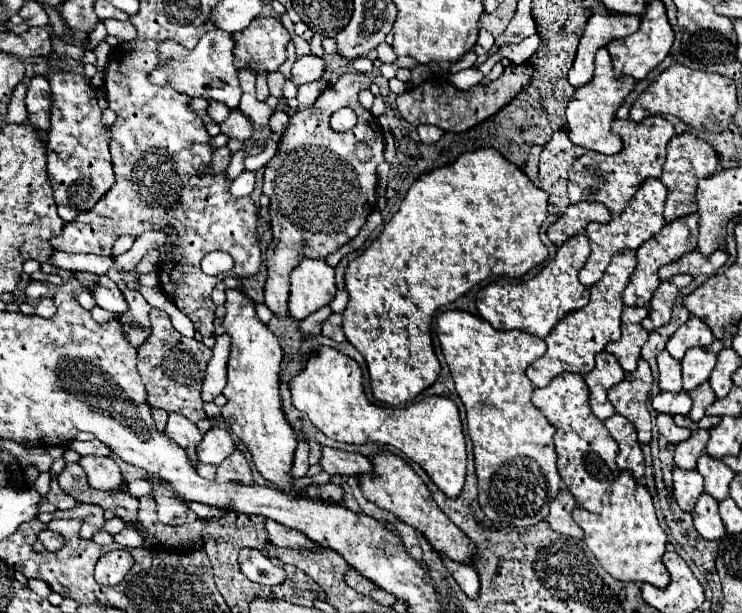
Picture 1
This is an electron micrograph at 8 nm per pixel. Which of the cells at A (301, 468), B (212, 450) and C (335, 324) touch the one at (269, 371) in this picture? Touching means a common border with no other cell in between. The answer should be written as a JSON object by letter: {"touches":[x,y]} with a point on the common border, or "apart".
{"A":{"touches":[293,460]},"B":{"touches":[230,432]},"C":"apart"}

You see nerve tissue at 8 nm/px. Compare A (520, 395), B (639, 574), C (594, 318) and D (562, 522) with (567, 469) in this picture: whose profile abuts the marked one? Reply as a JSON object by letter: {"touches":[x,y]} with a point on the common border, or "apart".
{"A":{"touches":[552,437]},"B":{"touches":[602,497]},"C":{"touches":[558,375]},"D":{"touches":[570,492]}}

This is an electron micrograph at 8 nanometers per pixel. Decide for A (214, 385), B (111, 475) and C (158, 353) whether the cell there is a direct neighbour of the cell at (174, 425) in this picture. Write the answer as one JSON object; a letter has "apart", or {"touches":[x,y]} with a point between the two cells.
{"A":"apart","B":"apart","C":{"touches":[183,415]}}

